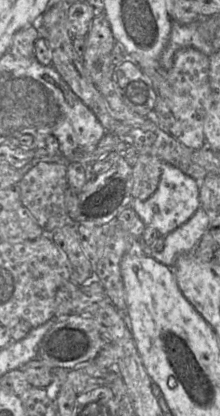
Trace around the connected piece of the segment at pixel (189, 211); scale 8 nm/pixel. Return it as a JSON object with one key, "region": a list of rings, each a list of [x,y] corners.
{"region":[[[162,164],[160,181],[156,191],[144,201],[133,200],[131,208],[138,214],[144,224],[156,229],[166,236],[184,223],[201,207],[199,199],[200,181],[184,174],[180,169]]]}

